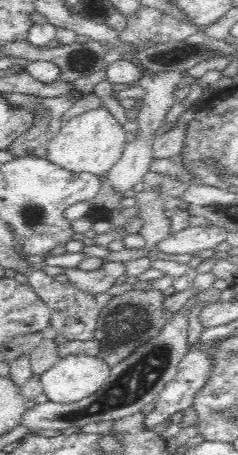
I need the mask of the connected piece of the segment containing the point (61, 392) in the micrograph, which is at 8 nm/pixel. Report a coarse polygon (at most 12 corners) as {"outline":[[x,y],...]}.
{"outline":[[76,354],[40,379],[48,401],[68,404],[96,394],[110,365]]}

